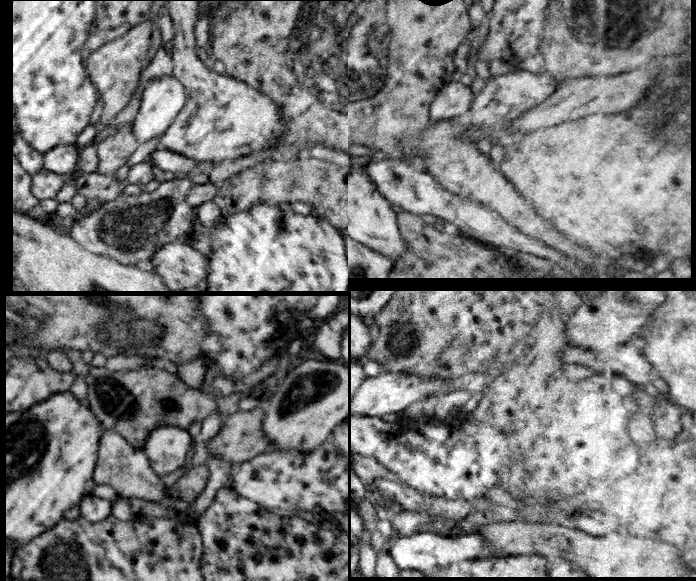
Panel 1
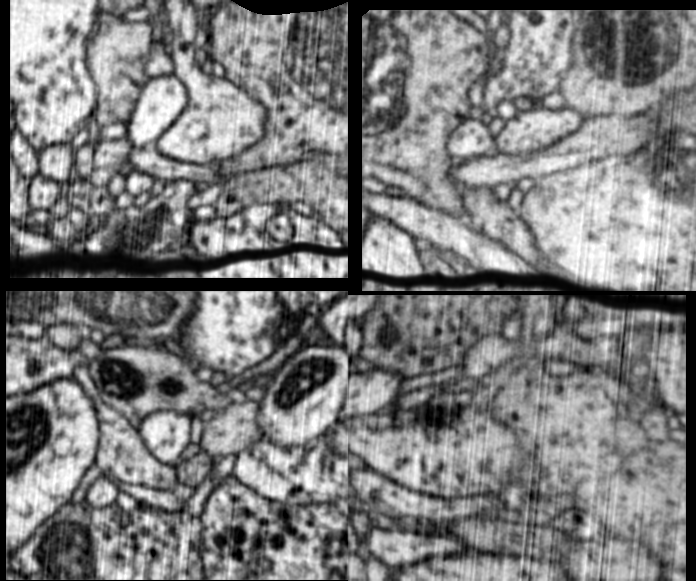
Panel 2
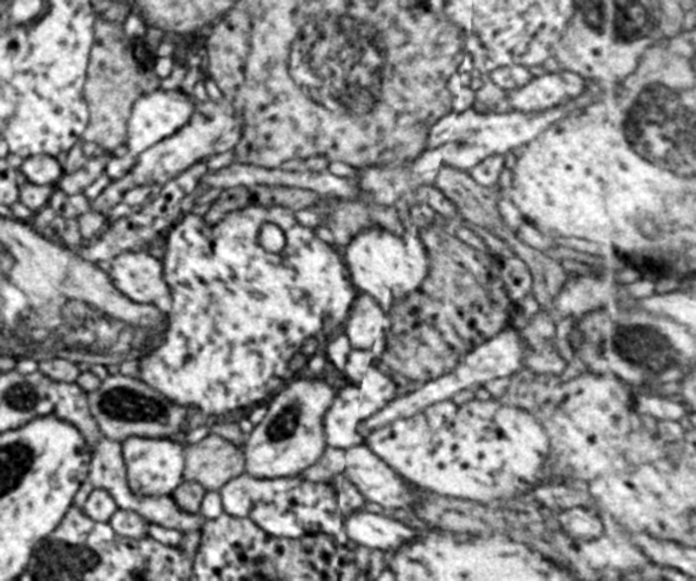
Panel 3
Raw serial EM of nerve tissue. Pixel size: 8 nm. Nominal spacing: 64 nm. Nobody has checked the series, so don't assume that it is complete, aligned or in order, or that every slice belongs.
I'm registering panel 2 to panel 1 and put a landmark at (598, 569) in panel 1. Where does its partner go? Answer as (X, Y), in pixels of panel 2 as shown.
(585, 571)

